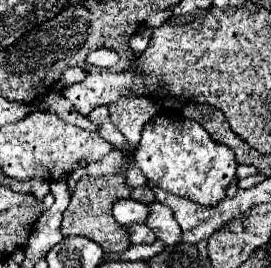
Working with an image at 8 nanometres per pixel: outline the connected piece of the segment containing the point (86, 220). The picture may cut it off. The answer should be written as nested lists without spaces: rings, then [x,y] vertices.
[[[115,172],[109,176],[83,176],[75,192],[71,196],[71,202],[67,210],[63,212],[63,222],[61,222],[61,234],[63,236],[85,236],[93,242],[97,242],[105,252],[125,252],[129,248],[129,236],[121,224],[115,222],[111,214],[111,206],[119,198],[129,198],[131,188],[125,186],[125,172]]]

